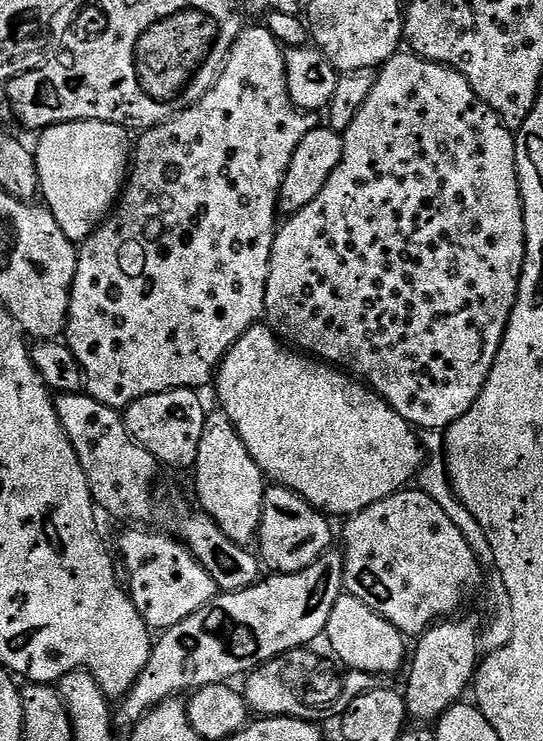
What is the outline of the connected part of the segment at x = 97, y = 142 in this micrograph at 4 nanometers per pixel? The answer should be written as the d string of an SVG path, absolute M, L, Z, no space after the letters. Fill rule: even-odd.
M75 120L45 128L39 136L34 151L43 203L68 240L83 242L108 219L122 195L130 172L129 129L110 122Z

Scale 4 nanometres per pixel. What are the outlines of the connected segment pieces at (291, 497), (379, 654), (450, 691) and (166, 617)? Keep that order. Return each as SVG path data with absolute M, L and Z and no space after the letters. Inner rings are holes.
M268 486L264 490L264 509L262 510L262 518L260 519L260 530L258 533L258 555L265 565L272 567L273 573L281 572L297 572L298 570L306 570L306 566L310 566L314 562L318 562L318 558L324 552L329 551L333 547L332 544L332 528L329 517L316 509L313 504L306 502L297 492L283 486Z
M342 594L338 602L334 602L334 610L330 610L330 622L326 622L324 636L332 647L332 652L345 664L345 669L354 672L369 672L372 676L383 678L396 672L406 664L404 644L406 638L382 614L370 610L366 602L353 596Z
M445 618L424 631L415 641L416 653L411 653L408 685L402 688L409 717L416 722L436 722L456 704L465 699L464 691L476 679L476 670L482 659L478 624L472 620Z
M136 530L140 532L128 532L120 540L120 552L124 555L122 568L128 571L126 576L126 588L130 593L138 614L148 623L149 629L163 630L172 628L178 622L190 618L206 602L213 600L218 595L216 582L212 575L196 561L191 550L184 545L175 535L164 530Z

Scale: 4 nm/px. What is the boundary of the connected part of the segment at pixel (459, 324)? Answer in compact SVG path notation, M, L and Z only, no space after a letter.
M404 50L391 56L379 69L374 90L370 90L370 98L366 98L366 106L358 110L358 118L350 122L342 135L342 162L338 162L338 170L330 174L330 182L322 186L322 194L318 194L310 206L291 213L285 219L288 221L279 225L266 282L264 316L281 340L371 385L413 428L447 430L455 420L462 418L462 414L466 414L466 410L470 410L470 406L474 406L478 394L482 394L486 386L494 358L506 334L524 269L524 203L516 173L513 129L506 127L500 115L482 102L461 72Z

